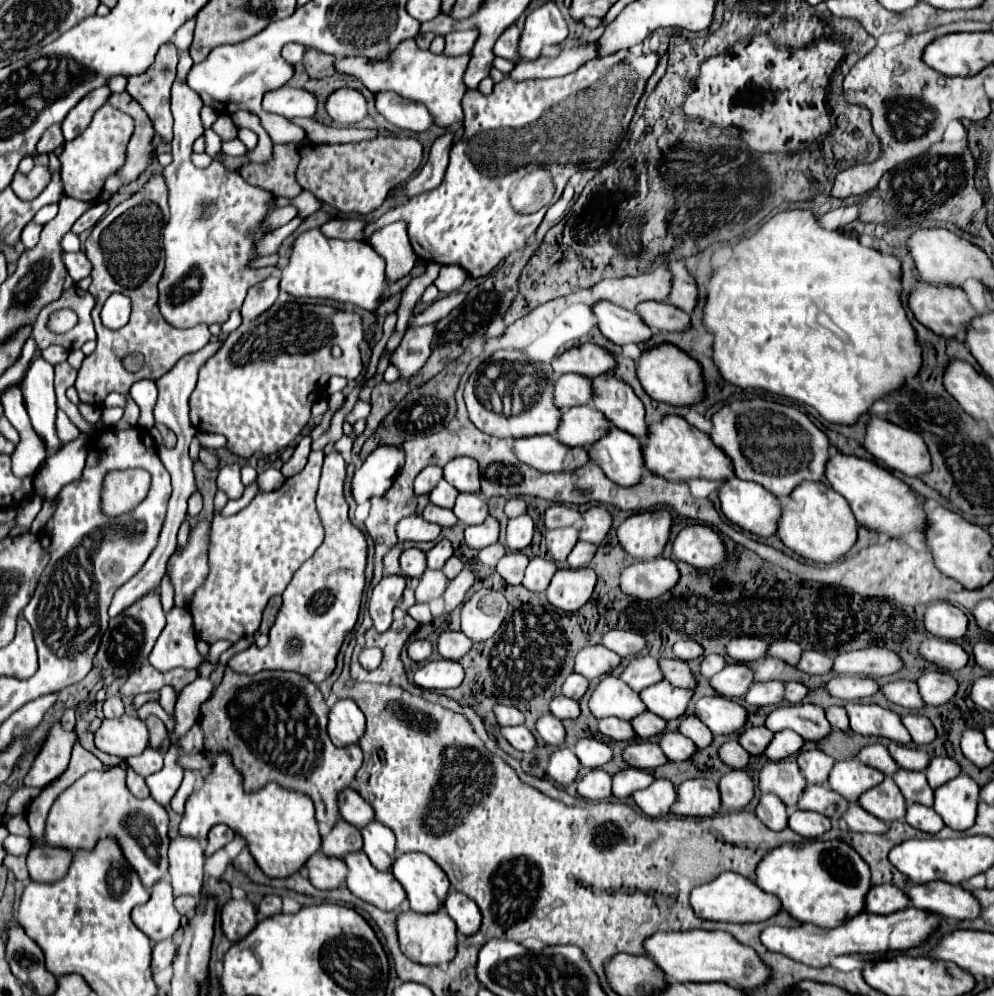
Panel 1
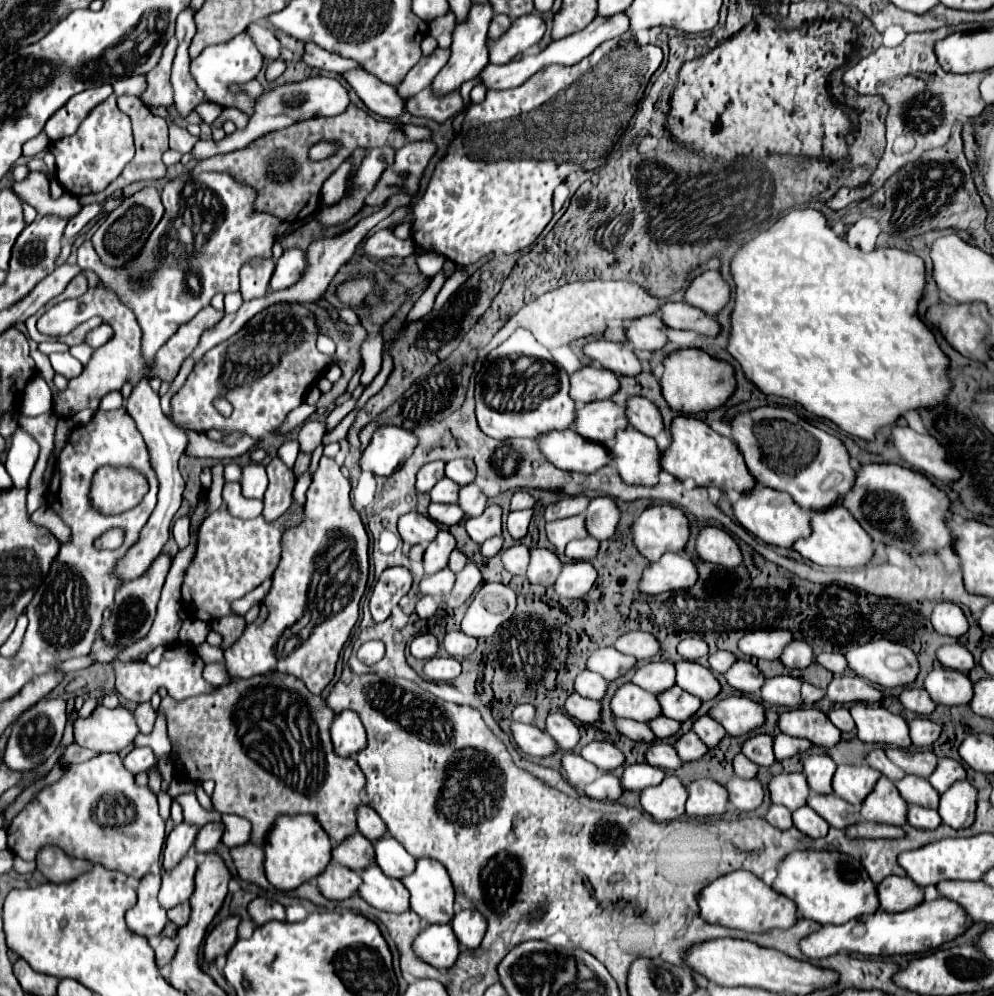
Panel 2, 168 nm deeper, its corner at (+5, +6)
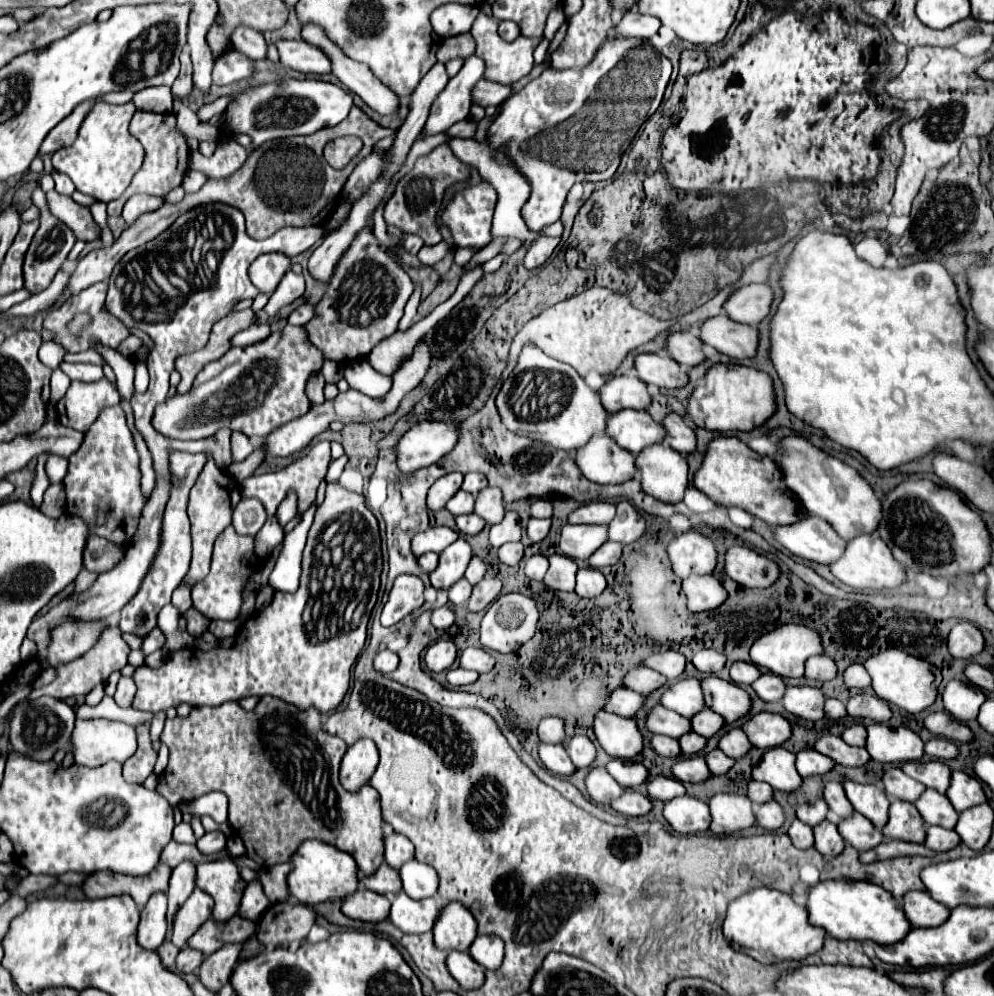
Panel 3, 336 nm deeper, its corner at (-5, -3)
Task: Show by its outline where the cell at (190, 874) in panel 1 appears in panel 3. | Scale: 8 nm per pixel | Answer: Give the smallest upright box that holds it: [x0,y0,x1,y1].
[172,889,212,949]

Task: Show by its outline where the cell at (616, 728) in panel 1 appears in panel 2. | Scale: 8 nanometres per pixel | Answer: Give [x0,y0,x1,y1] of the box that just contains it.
[616,718,656,742]

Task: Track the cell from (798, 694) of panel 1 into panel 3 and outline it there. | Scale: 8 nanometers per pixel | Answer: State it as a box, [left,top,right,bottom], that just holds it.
[824,699,846,719]

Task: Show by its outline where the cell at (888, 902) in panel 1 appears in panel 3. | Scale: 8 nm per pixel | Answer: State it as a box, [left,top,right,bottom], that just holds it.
[904,891,950,927]

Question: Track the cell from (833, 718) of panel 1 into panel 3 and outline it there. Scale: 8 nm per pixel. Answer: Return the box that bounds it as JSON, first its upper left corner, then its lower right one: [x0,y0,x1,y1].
[842,723,866,747]

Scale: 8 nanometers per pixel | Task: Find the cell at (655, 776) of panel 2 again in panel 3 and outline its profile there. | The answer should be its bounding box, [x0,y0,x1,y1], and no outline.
[648,777,686,801]

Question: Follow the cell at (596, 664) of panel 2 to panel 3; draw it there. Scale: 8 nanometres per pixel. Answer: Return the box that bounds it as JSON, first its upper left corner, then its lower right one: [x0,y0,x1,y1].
[624,665,668,695]

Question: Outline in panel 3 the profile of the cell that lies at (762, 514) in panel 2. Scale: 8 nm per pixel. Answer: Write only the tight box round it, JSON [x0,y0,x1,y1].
[774,515,844,563]

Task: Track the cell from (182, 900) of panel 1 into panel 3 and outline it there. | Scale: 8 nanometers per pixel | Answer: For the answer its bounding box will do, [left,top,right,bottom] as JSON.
[188,915,256,955]

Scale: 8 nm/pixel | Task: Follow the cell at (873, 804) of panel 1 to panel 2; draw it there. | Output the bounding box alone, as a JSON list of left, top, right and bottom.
[860,776,908,826]

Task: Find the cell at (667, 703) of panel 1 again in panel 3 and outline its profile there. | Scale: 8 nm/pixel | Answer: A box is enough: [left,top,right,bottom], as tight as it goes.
[690,707,724,739]

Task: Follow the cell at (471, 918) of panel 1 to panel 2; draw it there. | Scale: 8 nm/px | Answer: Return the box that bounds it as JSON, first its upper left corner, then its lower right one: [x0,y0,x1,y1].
[452,910,486,950]

